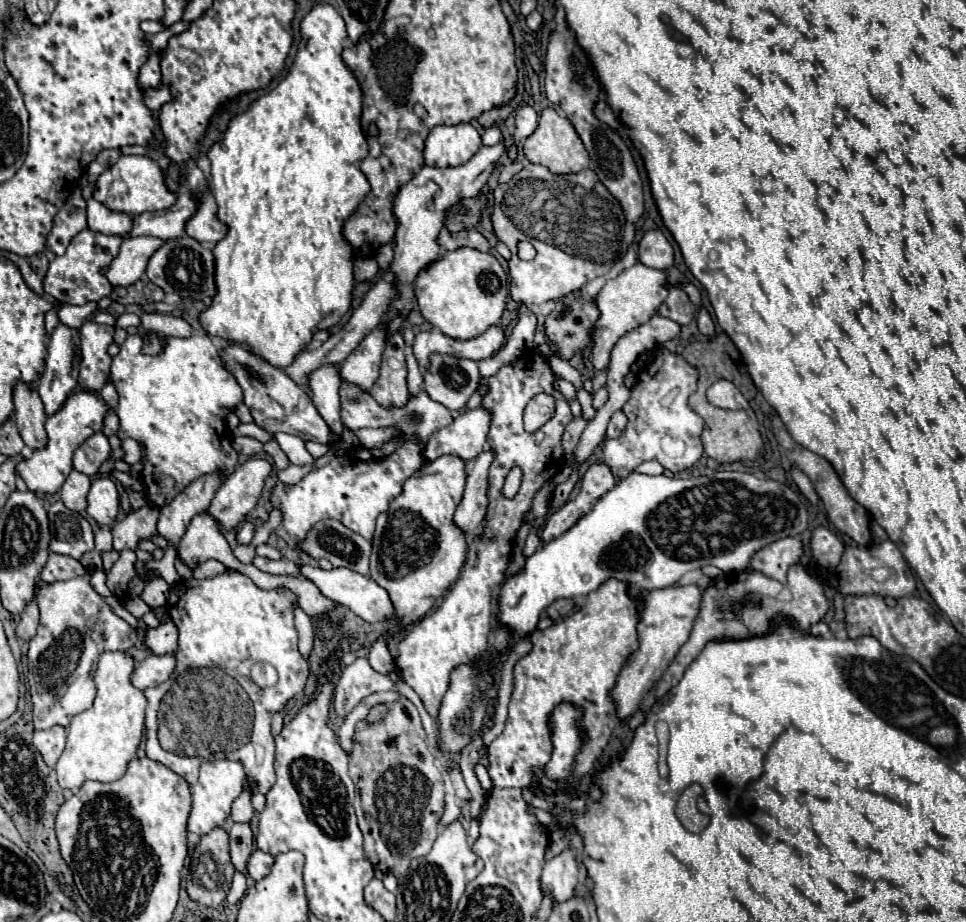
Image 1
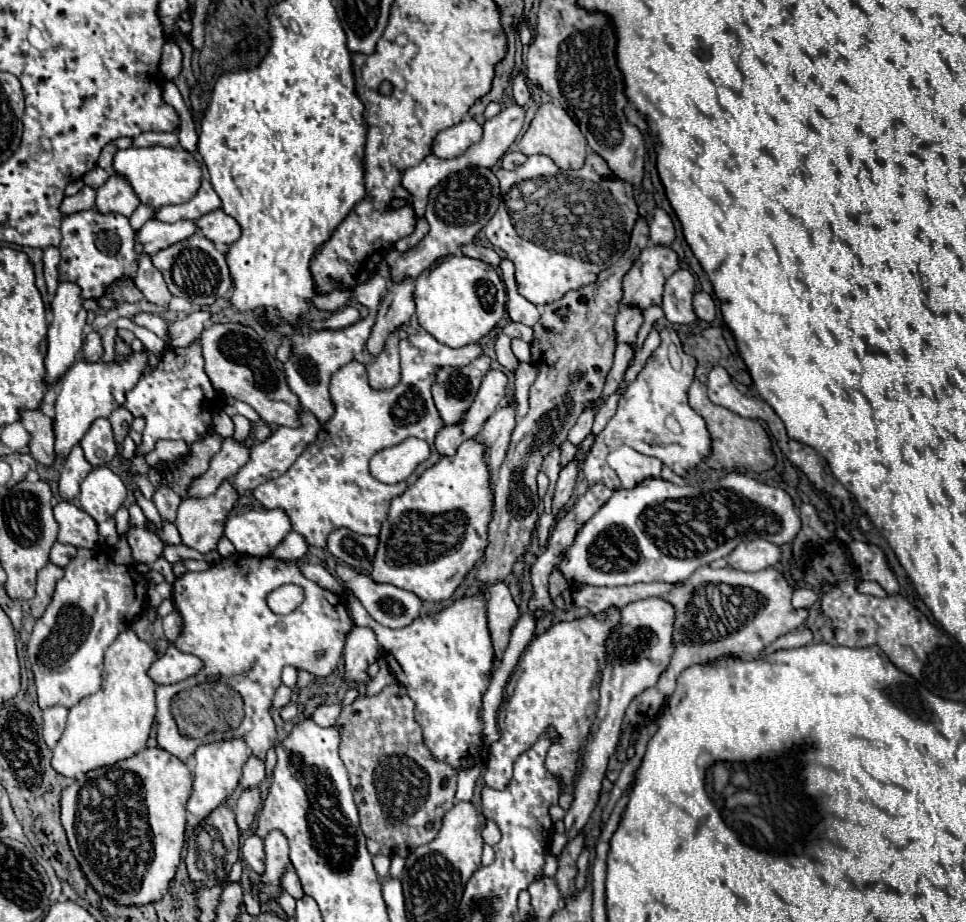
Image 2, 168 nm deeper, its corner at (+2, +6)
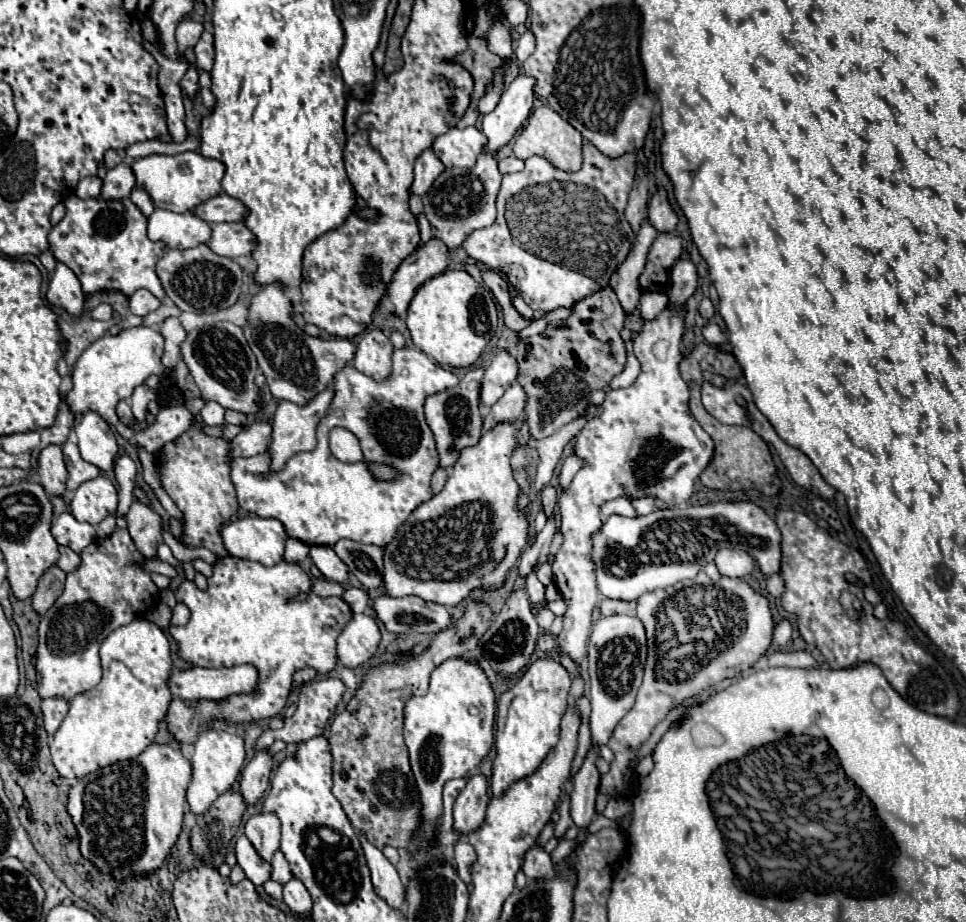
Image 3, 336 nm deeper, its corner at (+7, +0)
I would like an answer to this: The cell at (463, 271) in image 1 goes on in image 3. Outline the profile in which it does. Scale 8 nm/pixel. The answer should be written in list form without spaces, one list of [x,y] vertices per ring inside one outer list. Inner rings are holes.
[[[445,270],[441,276],[431,278],[417,290],[407,310],[407,328],[413,344],[429,358],[433,358],[437,364],[449,366],[449,368],[469,368],[483,354],[487,342],[497,330],[497,308],[493,302],[493,294],[489,294],[489,290],[477,284],[467,272]]]

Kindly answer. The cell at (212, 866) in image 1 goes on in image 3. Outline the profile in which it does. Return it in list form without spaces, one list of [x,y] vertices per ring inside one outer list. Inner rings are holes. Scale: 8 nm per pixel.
[[[227,790],[211,804],[211,808],[205,814],[197,816],[197,824],[191,830],[191,846],[193,846],[193,852],[199,856],[201,862],[211,864],[213,868],[219,868],[221,862],[225,862],[227,850],[231,846],[231,840],[233,840],[235,832],[239,830],[241,816],[243,816],[245,808],[247,806],[245,806],[245,800],[243,800],[241,792],[239,790]]]

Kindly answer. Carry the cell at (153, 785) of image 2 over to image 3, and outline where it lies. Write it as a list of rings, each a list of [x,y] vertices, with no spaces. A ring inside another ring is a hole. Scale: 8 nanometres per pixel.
[[[149,744],[137,758],[133,760],[123,760],[123,762],[115,762],[107,768],[101,768],[93,774],[87,774],[85,778],[81,778],[69,792],[69,814],[79,830],[79,836],[81,836],[81,854],[85,854],[85,858],[89,858],[99,870],[103,872],[109,872],[113,874],[115,878],[131,878],[131,876],[137,876],[137,874],[149,874],[153,870],[157,870],[163,860],[167,858],[169,850],[173,848],[173,844],[177,842],[177,836],[181,832],[181,822],[183,822],[183,810],[185,810],[185,792],[187,792],[187,786],[191,782],[191,762],[183,756],[181,752],[181,746],[179,744]]]

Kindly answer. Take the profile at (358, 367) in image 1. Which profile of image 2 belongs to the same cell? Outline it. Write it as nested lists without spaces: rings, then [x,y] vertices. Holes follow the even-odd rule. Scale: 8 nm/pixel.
[[[410,280],[400,284],[390,284],[390,288],[386,290],[376,314],[374,328],[366,342],[366,350],[370,356],[378,356],[386,344],[388,334],[392,334],[398,326],[406,324],[414,314],[412,292],[414,292],[414,282]]]

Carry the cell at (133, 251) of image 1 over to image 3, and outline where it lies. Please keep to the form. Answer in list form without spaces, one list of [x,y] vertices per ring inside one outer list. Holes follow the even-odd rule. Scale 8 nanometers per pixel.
[[[155,208],[149,218],[149,238],[163,240],[167,248],[195,248],[211,238],[211,224],[193,212],[175,214]]]

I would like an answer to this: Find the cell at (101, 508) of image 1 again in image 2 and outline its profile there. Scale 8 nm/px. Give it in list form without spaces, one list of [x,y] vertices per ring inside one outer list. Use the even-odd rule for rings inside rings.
[[[106,466],[94,468],[80,486],[80,504],[96,520],[108,520],[116,514],[126,498],[122,480]]]

